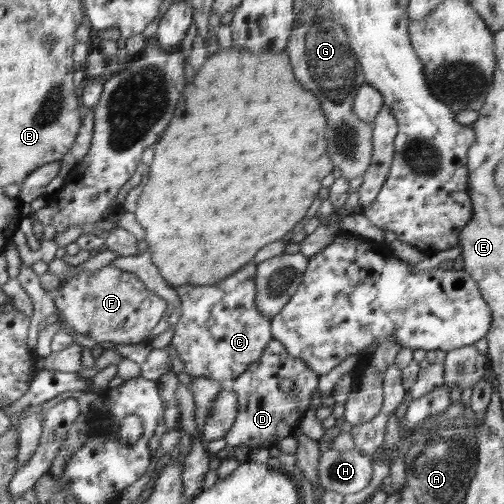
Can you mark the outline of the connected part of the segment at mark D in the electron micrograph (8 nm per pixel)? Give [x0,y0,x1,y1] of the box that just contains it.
[224,339,319,451]

